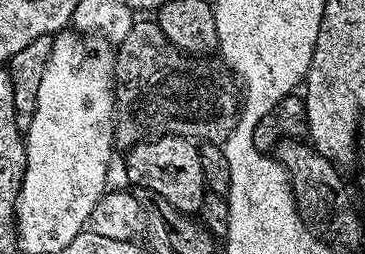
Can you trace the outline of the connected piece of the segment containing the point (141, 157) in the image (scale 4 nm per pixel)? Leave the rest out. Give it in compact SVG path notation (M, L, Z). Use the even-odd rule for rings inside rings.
M154 137L137 141L127 150L124 165L133 186L157 193L166 205L173 205L180 213L199 214L206 188L199 162L199 148L195 140L186 137Z

